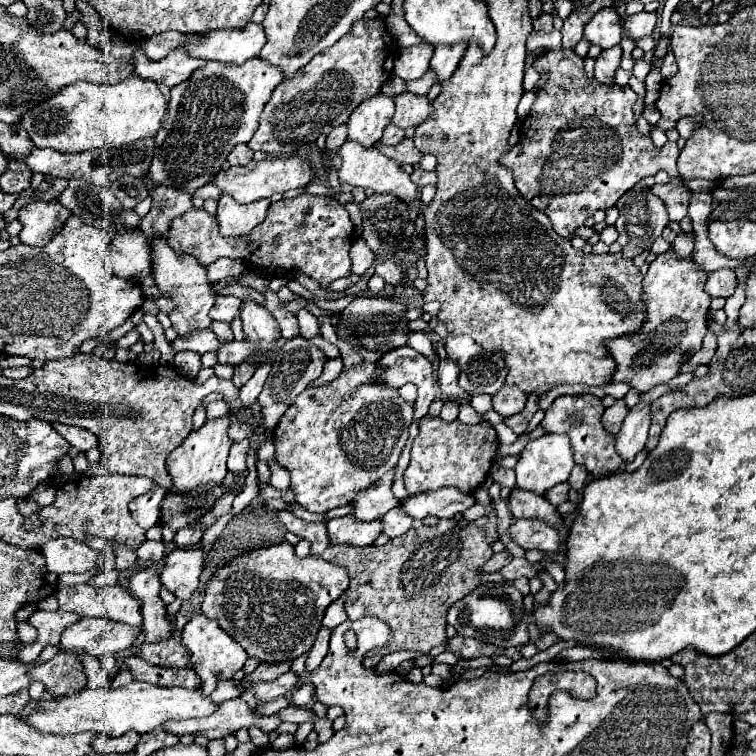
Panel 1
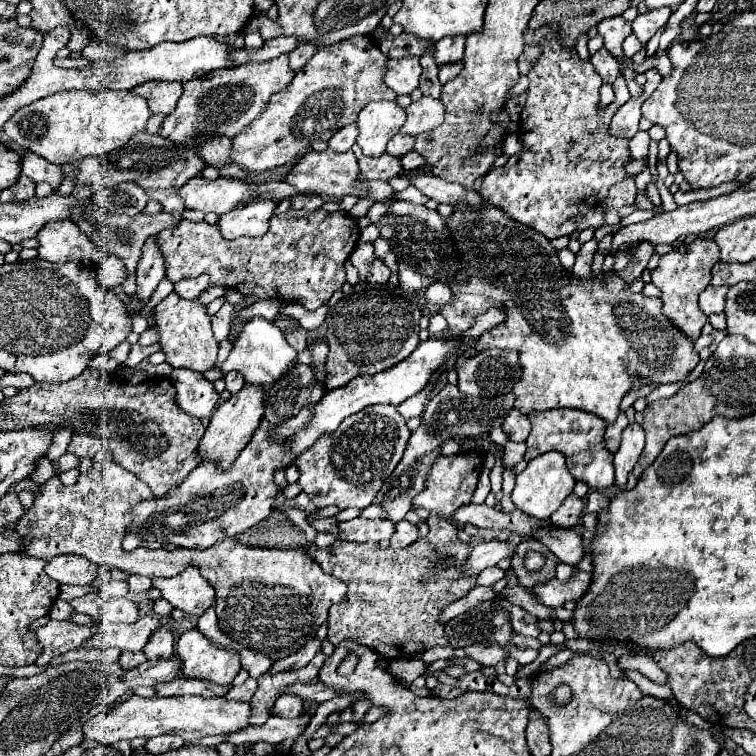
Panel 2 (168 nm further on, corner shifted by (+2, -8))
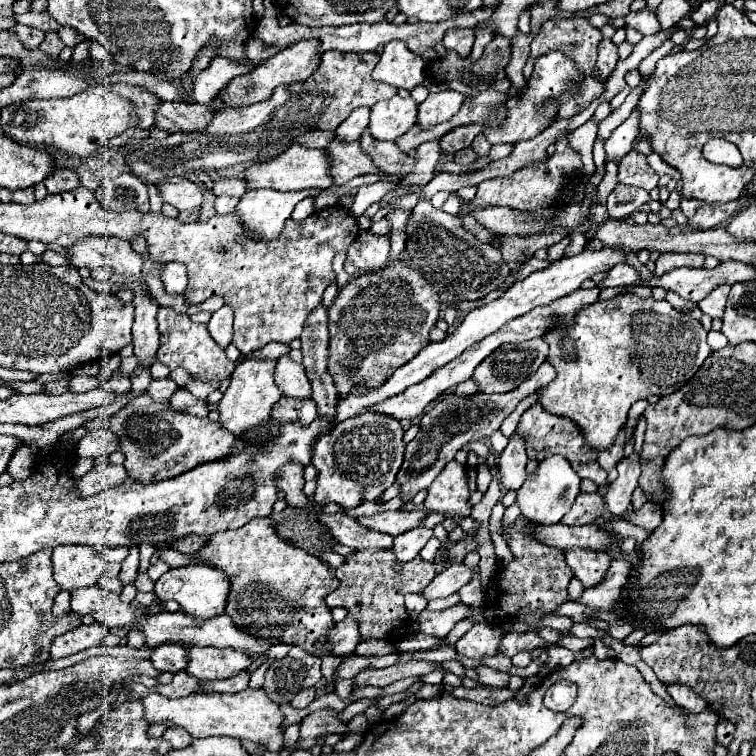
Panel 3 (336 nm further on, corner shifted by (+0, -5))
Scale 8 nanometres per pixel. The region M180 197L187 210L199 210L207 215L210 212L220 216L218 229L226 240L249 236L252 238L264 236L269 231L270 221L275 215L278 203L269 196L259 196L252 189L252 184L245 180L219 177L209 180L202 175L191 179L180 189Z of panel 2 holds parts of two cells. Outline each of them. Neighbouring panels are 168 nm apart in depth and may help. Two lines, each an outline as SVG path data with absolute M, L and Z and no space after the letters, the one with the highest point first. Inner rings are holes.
M202 175L191 179L180 189L180 197L187 210L199 210L207 215L210 212L222 216L239 204L247 204L259 192L245 180L219 177L209 180Z
M269 196L252 197L247 204L223 214L218 219L218 229L226 240L249 236L264 236L269 231L270 221L278 203Z

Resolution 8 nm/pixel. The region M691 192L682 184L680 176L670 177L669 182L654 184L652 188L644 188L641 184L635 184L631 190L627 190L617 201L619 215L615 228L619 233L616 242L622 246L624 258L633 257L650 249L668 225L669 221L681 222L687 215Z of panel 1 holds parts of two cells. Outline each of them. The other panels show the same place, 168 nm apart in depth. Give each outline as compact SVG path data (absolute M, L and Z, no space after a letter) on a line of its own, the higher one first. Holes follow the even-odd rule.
M680 176L670 177L669 182L654 184L652 191L666 203L669 220L681 222L687 215L691 192L682 184Z
M635 184L631 190L627 190L617 201L619 215L615 228L619 233L616 242L622 246L624 258L633 257L650 249L652 244L659 238L669 223L666 203L659 196L653 193L652 188L644 188L641 184Z

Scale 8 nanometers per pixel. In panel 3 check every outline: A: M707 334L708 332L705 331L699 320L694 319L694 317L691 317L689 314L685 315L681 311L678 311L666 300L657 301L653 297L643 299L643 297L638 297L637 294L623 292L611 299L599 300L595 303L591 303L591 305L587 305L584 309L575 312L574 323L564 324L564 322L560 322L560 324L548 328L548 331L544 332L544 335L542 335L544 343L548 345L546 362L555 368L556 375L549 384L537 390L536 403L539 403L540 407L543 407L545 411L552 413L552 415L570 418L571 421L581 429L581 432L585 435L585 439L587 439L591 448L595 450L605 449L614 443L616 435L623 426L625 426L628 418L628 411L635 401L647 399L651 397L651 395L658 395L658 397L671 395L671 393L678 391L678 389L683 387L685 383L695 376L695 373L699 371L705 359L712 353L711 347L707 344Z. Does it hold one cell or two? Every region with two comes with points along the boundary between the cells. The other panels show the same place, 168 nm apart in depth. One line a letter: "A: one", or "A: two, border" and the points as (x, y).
A: one

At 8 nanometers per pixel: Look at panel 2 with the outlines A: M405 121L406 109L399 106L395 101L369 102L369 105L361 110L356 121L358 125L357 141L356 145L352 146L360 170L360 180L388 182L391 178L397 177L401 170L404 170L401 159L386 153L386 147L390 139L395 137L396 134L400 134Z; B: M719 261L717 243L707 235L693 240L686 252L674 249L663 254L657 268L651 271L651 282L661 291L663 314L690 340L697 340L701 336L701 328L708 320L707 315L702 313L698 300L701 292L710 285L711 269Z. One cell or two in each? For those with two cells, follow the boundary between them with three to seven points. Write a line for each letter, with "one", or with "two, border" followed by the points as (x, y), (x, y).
A: two, border (356, 144), (362, 153), (369, 156), (378, 156), (381, 153), (385, 153)
B: one

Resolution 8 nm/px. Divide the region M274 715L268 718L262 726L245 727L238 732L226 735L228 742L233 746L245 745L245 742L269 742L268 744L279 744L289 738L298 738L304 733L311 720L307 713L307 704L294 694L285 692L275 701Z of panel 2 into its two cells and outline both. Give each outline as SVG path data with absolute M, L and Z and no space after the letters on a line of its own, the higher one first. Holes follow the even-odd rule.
M285 692L275 701L274 715L281 718L293 719L307 712L307 704L301 698L295 697L294 694Z
M303 713L297 718L288 719L281 716L271 715L266 724L262 726L245 727L238 732L226 735L228 742L233 746L245 745L245 742L269 742L268 744L279 744L289 738L298 738L304 733L311 720L309 713Z

